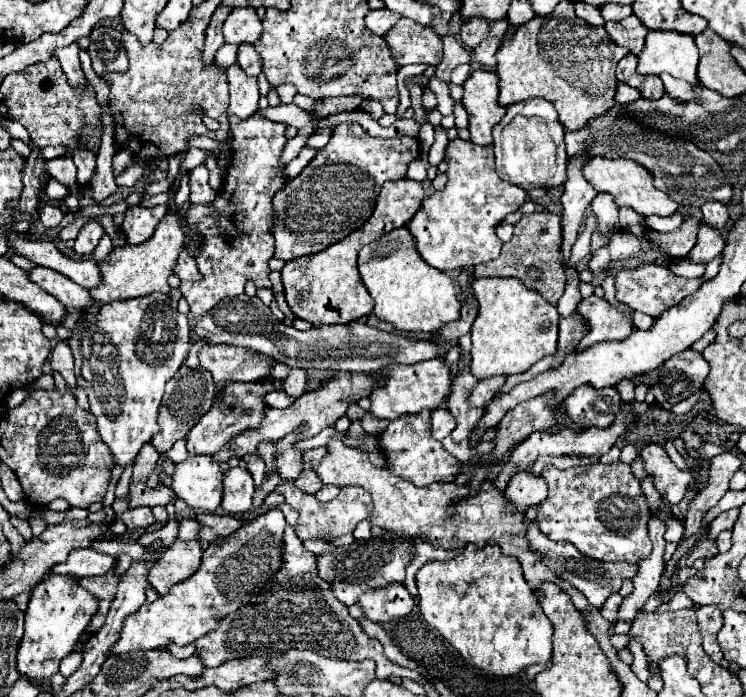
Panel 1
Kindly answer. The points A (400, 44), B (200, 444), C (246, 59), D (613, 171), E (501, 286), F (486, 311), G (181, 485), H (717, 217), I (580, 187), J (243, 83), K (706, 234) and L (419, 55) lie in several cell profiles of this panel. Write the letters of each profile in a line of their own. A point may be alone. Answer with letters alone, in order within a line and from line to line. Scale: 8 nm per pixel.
A L
B
C
D
E F
G
H
I
J
K

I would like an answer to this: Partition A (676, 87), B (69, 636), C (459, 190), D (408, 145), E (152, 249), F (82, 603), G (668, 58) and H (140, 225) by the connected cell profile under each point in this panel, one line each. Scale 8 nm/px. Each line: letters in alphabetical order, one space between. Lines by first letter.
A
B F
C
D
E
G
H

